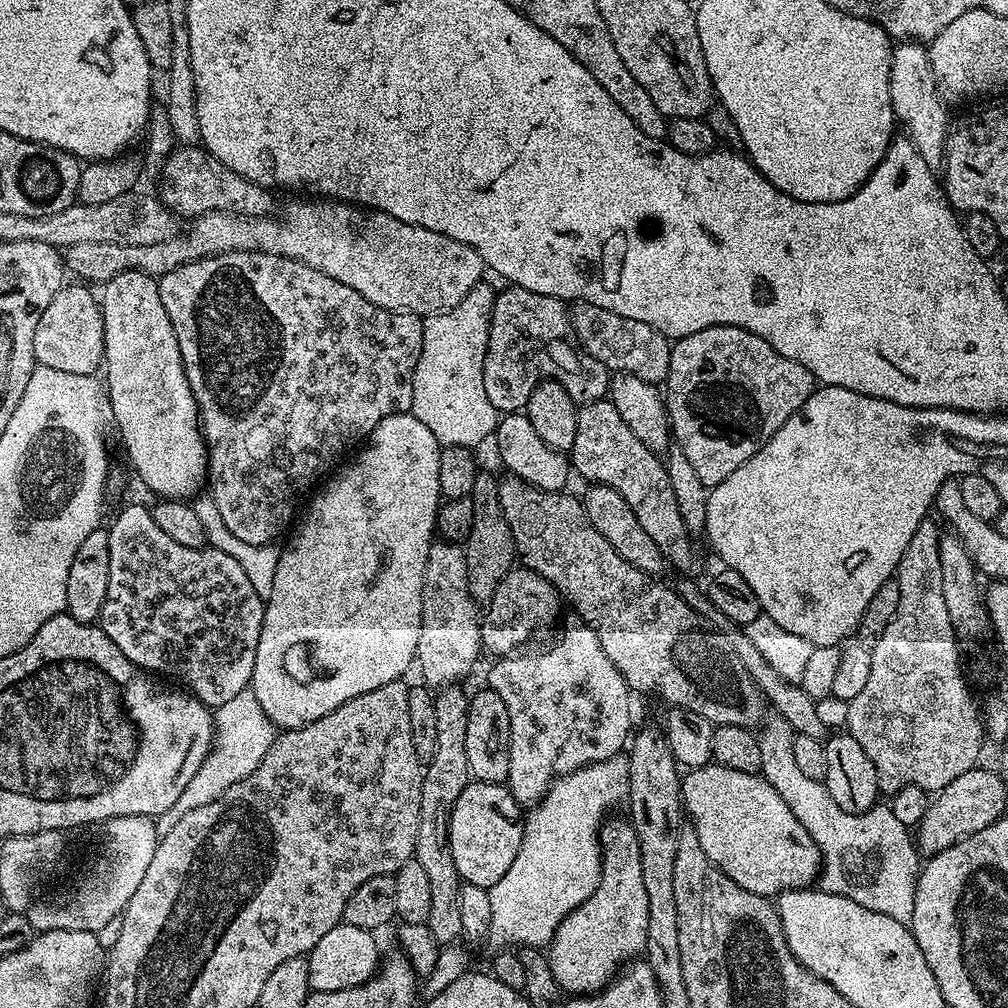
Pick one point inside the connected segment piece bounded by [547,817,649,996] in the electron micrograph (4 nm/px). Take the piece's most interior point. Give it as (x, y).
(593, 944)

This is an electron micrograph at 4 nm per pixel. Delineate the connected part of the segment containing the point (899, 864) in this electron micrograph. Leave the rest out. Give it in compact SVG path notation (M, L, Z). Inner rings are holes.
M776 718L772 728L759 733L762 750L760 772L782 794L782 802L794 810L794 818L806 826L822 857L818 884L823 891L850 898L866 910L886 914L894 922L911 925L914 918L914 894L920 877L922 857L910 829L894 818L891 807L877 806L869 812L847 812L830 798L823 782L806 778L794 763L794 735L784 719Z

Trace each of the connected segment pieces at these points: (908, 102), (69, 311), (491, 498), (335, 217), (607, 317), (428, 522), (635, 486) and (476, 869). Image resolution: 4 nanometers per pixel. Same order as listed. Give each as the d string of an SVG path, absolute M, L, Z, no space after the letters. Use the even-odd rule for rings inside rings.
M900 42L892 49L890 62L890 102L897 121L905 128L906 139L914 142L918 154L926 161L926 166L939 169L944 162L946 134L950 123L949 105L936 88L934 72L927 47L920 42Z
M68 282L58 290L58 294L54 294L54 298L50 298L50 306L42 310L38 330L34 330L37 365L63 370L65 374L96 376L101 371L104 362L104 316L100 312L97 293L91 290L87 283Z
M484 470L477 471L476 481L471 499L474 510L474 526L470 526L470 534L462 547L466 554L468 567L468 585L470 594L478 602L486 602L498 590L498 582L506 578L506 574L514 566L517 559L516 543L510 534L510 526L503 516L502 505L499 502L500 480L492 477Z
M327 198L300 199L304 200L296 200L293 204L286 205L280 213L277 211L275 214L266 216L242 216L234 212L205 212L197 215L193 219L196 221L185 232L183 229L179 234L166 238L165 241L154 242L152 246L132 246L114 242L78 242L78 246L70 246L66 250L66 268L71 275L72 272L76 275L73 277L102 286L110 278L123 272L144 272L148 276L159 278L183 264L204 262L226 252L265 252L302 262L350 286L350 290L358 290L358 294L362 294L366 302L374 302L374 306L382 310L413 312L421 318L431 316L433 312L445 312L458 306L458 302L462 302L462 298L466 298L466 294L470 294L470 290L474 290L474 286L485 279L486 265L482 257L470 246L454 238L446 238L446 234L438 234L422 226L407 224L390 214L359 204L345 204L342 200Z
M583 302L577 303L570 315L572 334L584 355L593 356L598 362L602 362L609 373L634 374L634 378L642 378L642 382L657 386L667 381L672 344L669 337L654 330L654 326L646 326L646 322L634 322L634 318L622 318L622 314L614 314L610 310L602 310L602 306Z
M399 412L382 418L382 422L378 422L378 426L367 436L366 443L359 449L361 452L345 468L337 467L323 481L324 485L319 485L320 493L309 502L304 517L302 512L299 517L300 525L298 520L291 529L293 532L292 537L291 532L287 537L288 545L280 548L278 570L274 570L274 590L270 590L270 598L264 602L262 634L258 634L258 654L254 654L250 685L250 690L254 698L258 698L258 704L262 706L266 718L270 718L277 729L301 728L310 722L318 722L318 718L330 714L330 710L338 710L338 706L350 702L350 698L358 698L358 694L370 694L370 690L378 690L378 686L386 686L386 682L401 679L405 675L403 672L408 667L413 667L418 634L422 626L422 582L426 574L426 558L434 543L436 513L442 503L438 482L441 447L434 434L430 434L430 430L426 430L426 426L422 426L422 422L418 422L418 418L411 412Z
M611 399L595 400L583 405L576 413L576 421L578 430L574 430L574 446L570 453L570 464L575 475L577 472L582 479L588 480L584 482L605 484L618 490L618 494L622 494L622 498L626 498L626 502L630 502L630 510L634 510L634 518L638 518L642 530L646 530L646 534L650 534L650 538L654 538L654 546L658 546L665 561L671 567L672 564L676 568L686 567L692 560L694 540L689 535L686 524L682 522L682 514L678 510L678 498L674 498L674 490L670 490L670 478L664 469L664 460L657 453L650 451L646 442L641 442L630 431L630 426L626 426L626 422L622 422L622 414L618 414L618 410L614 410Z
M481 780L470 782L466 790L458 794L454 814L450 814L448 849L454 854L454 866L458 866L461 881L485 889L492 888L494 882L510 870L514 858L518 858L524 825L522 805L504 784L487 784Z

